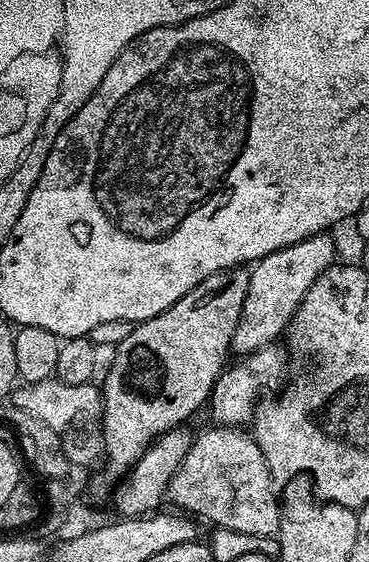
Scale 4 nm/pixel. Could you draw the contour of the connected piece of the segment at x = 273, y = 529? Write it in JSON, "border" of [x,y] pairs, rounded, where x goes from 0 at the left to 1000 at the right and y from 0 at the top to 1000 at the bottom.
{"border":[[[596,756],[569,762],[526,779],[496,827],[474,835],[474,849],[458,858],[455,893],[537,925],[569,923],[580,940],[748,954],[762,938],[762,899],[702,792],[683,772],[661,774],[661,765]]]}

